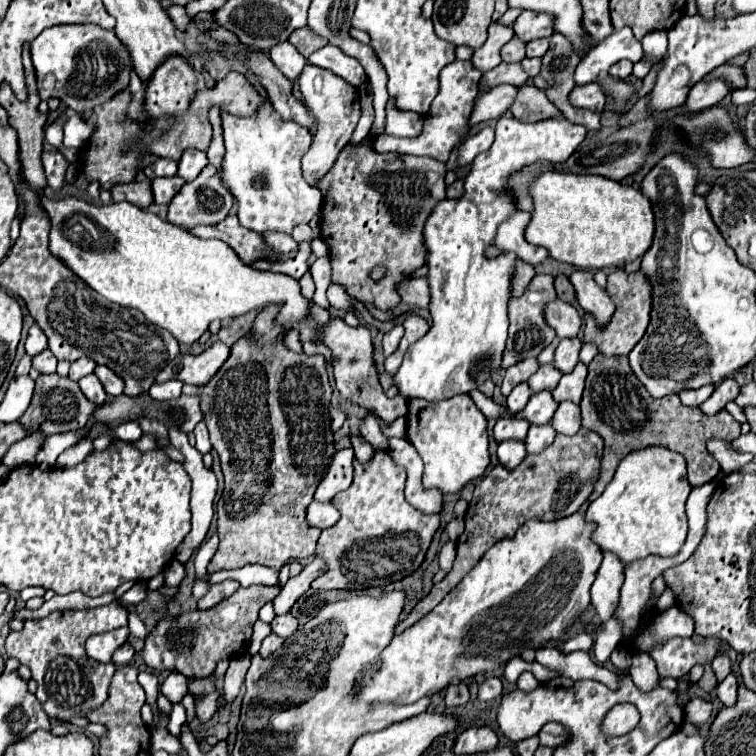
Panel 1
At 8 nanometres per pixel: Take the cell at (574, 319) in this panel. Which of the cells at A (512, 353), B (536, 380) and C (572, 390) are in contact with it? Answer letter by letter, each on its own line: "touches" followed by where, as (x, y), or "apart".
A: touches (545, 319)
B: apart
C: apart

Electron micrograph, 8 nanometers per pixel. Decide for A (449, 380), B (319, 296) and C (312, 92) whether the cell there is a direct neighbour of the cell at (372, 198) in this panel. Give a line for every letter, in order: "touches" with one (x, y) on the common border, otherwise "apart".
A: touches (423, 228)
B: touches (331, 268)
C: touches (333, 165)

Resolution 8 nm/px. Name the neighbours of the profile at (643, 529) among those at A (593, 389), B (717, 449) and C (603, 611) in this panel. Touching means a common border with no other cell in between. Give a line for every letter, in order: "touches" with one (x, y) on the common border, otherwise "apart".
A: touches (648, 447)
B: apart
C: touches (615, 555)

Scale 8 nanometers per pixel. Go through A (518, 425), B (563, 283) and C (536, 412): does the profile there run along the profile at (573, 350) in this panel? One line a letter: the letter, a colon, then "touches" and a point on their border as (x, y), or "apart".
A: apart
B: apart
C: apart

